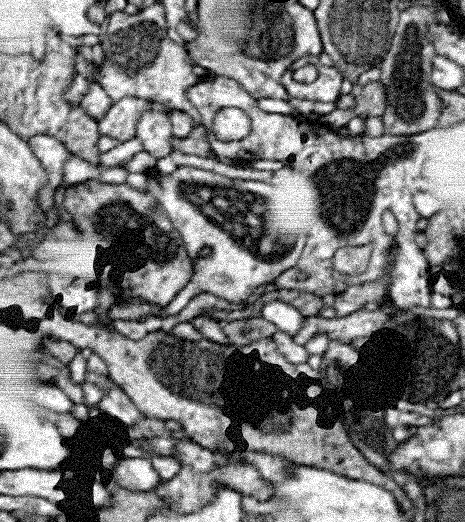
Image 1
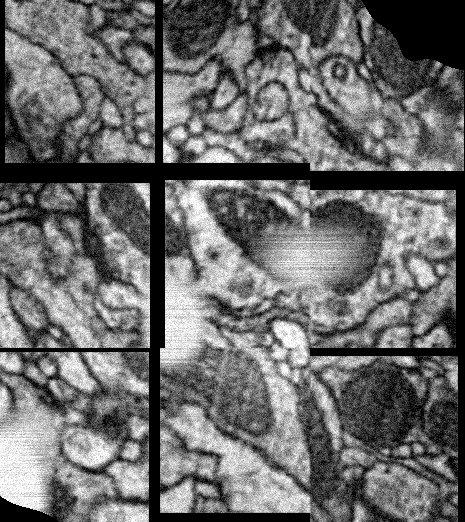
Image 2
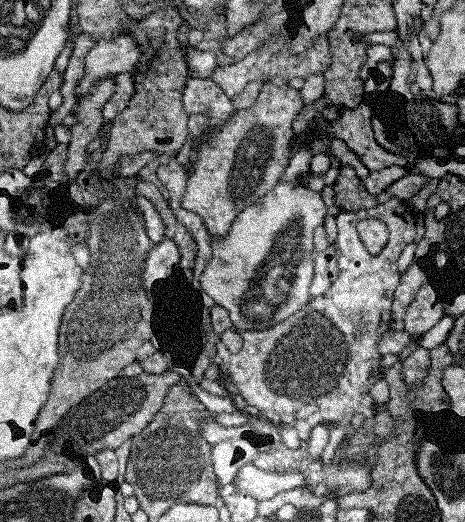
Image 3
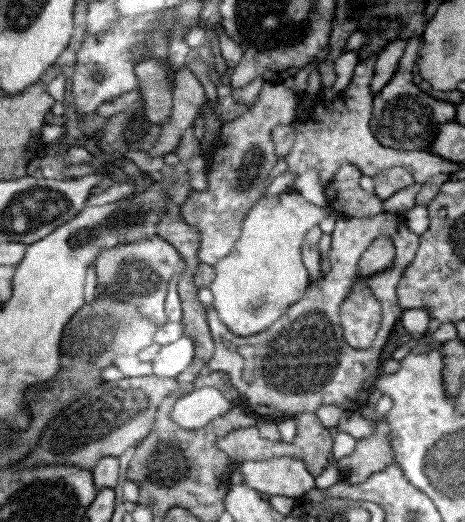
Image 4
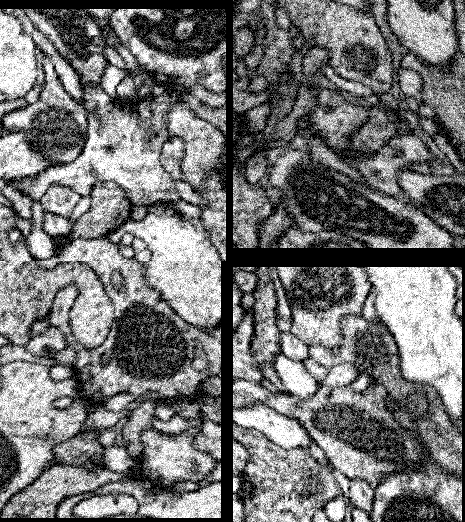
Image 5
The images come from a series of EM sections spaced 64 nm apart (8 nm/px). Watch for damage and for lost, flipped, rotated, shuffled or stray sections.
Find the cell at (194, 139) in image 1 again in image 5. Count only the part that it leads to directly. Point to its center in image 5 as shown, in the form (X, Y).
(109, 206)

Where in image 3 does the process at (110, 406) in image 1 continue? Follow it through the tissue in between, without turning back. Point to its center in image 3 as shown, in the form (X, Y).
(88, 112)

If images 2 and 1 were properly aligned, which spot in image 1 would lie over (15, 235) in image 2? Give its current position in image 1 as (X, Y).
(28, 284)

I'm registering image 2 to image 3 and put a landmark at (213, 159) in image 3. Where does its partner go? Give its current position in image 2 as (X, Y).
(118, 249)

